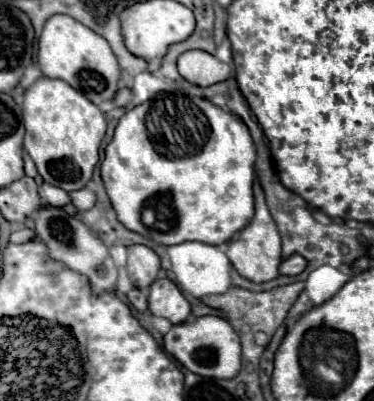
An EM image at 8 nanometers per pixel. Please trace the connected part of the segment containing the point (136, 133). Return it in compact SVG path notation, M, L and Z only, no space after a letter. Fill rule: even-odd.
M163 93L157 95L153 101L145 101L133 107L119 119L113 141L105 149L105 159L101 163L101 177L119 223L123 223L129 231L135 231L143 237L151 237L155 243L167 247L185 241L223 245L253 217L253 189L251 189L255 177L253 165L255 165L255 145L247 125L239 117L215 107L211 101L203 97L189 97L183 93ZM155 197L169 197L171 209L177 217L177 227L163 235L161 233L155 235L141 223L143 205Z

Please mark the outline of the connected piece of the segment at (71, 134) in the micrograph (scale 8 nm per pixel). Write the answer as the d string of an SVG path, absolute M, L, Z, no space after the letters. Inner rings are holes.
M39 77L27 91L23 101L25 141L23 147L35 161L37 173L45 183L67 193L83 189L99 163L99 145L105 135L105 115L83 93L59 79Z

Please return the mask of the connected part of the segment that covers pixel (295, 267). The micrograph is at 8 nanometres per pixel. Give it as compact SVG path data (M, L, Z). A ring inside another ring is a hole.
M291 255L287 261L281 263L279 271L281 271L283 275L299 275L305 267L307 267L307 261L305 261L301 255Z

